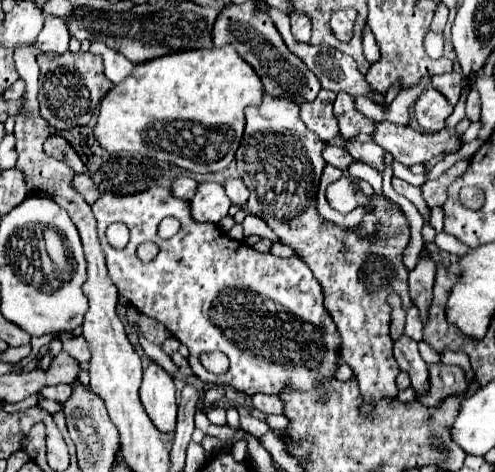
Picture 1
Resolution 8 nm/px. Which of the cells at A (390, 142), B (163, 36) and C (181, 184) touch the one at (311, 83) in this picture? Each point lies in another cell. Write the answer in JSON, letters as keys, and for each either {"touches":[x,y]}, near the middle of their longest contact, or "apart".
{"A":"apart","B":{"touches":[212,29]},"C":"apart"}

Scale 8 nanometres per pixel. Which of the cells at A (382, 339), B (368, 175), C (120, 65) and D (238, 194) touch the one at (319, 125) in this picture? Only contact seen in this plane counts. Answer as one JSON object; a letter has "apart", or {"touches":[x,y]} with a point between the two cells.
{"A":{"touches":[307,127]},"B":"apart","C":"apart","D":"apart"}

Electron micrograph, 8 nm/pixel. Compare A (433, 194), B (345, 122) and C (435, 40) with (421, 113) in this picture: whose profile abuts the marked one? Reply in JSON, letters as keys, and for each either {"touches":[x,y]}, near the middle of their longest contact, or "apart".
{"A":"apart","B":"apart","C":"apart"}

